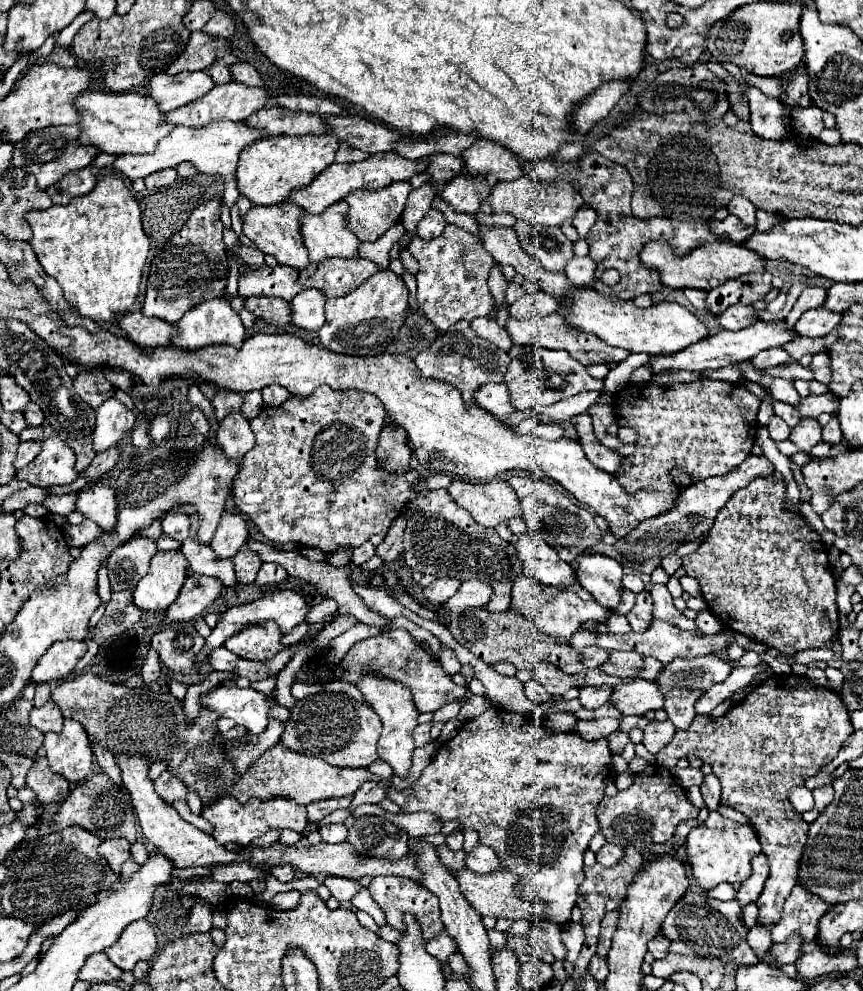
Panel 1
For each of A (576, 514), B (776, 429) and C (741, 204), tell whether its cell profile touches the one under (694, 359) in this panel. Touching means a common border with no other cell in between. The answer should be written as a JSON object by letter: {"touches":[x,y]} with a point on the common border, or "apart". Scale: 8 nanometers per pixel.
{"A":"apart","B":"apart","C":"apart"}

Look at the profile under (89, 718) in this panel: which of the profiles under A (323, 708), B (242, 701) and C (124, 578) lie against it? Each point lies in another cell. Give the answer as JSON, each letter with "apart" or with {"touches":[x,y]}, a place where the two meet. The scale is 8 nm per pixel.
{"A":{"touches":[320,758]},"B":{"touches":[211,708]},"C":"apart"}

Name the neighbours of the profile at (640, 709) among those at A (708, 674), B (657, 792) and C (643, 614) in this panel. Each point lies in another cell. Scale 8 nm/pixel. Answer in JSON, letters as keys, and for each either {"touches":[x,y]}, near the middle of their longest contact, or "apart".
{"A":{"touches":[664,691]},"B":"apart","C":"apart"}

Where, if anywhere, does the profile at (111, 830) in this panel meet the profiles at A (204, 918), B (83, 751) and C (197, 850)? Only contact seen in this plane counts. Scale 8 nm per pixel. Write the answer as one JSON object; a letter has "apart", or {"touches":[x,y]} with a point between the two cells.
{"A":"apart","B":{"touches":[83,778]},"C":{"touches":[131,800]}}

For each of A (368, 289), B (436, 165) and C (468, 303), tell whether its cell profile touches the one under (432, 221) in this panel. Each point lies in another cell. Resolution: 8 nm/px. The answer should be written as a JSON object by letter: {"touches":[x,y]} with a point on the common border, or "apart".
{"A":"apart","B":"apart","C":{"touches":[434,237]}}

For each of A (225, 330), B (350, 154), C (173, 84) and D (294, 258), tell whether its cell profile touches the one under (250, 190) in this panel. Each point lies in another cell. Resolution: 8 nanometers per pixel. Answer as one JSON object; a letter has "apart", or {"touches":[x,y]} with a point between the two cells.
{"A":"apart","B":{"touches":[335,153]},"C":"apart","D":{"touches":[267,205]}}

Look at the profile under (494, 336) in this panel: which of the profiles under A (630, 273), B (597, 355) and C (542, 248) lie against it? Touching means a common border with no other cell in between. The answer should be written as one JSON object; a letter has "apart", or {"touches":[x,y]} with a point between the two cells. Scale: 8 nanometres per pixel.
{"A":"apart","B":{"touches":[509,336]},"C":"apart"}

